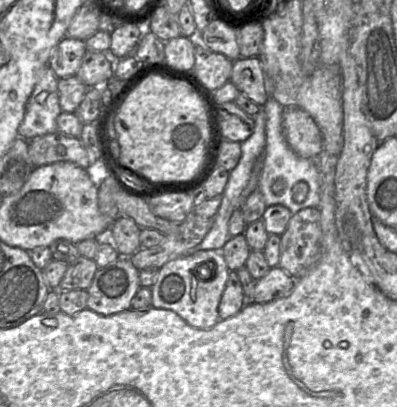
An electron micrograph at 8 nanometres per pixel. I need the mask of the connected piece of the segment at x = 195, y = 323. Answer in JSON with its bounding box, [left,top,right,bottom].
[150,249,229,328]

